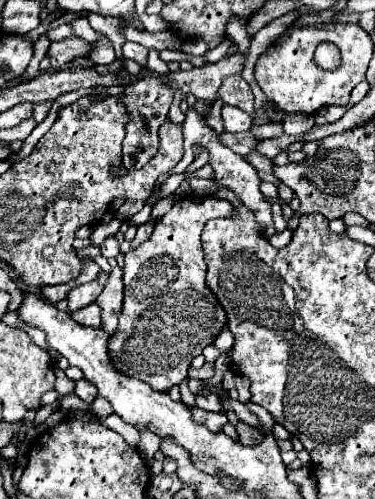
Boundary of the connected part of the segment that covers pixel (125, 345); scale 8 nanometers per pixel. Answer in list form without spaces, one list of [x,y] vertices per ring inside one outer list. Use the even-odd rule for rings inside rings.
[[[183,197],[175,201],[173,209],[155,223],[153,235],[149,241],[125,255],[123,267],[123,287],[125,299],[119,317],[117,331],[109,339],[109,357],[115,369],[123,375],[137,377],[149,383],[155,391],[169,391],[173,385],[179,385],[185,379],[185,373],[191,365],[191,357],[201,355],[201,351],[215,341],[219,331],[225,327],[227,317],[215,295],[205,285],[205,259],[201,247],[201,229],[213,217],[233,217],[235,207],[229,201],[219,201],[207,197],[203,201],[193,197]]]

